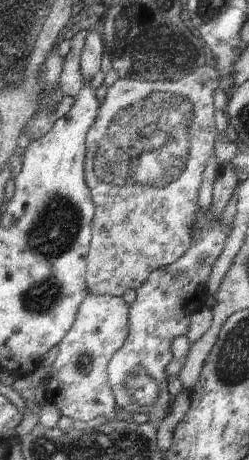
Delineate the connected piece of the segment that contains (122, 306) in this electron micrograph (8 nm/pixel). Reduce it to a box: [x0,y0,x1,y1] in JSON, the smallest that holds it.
[46,294,130,422]

